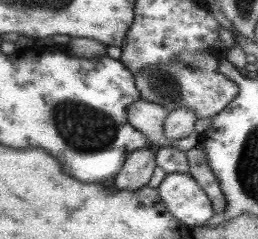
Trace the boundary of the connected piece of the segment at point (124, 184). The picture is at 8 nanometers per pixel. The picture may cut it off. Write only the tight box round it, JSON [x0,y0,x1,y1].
[114,147,155,190]

